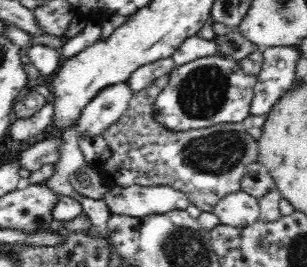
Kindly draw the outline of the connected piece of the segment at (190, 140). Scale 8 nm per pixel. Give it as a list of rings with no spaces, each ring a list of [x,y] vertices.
[[[170,74],[161,76],[145,90],[134,93],[124,114],[104,130],[102,135],[107,140],[112,155],[104,166],[96,169],[96,172],[104,179],[108,188],[132,185],[171,186],[185,192],[189,202],[200,210],[210,212],[221,198],[240,191],[240,180],[246,174],[246,166],[250,162],[258,161],[259,144],[252,135],[248,134],[243,123],[216,124],[184,130],[184,132],[176,132],[160,126],[153,117],[153,104],[155,98],[168,85],[168,78]]]

